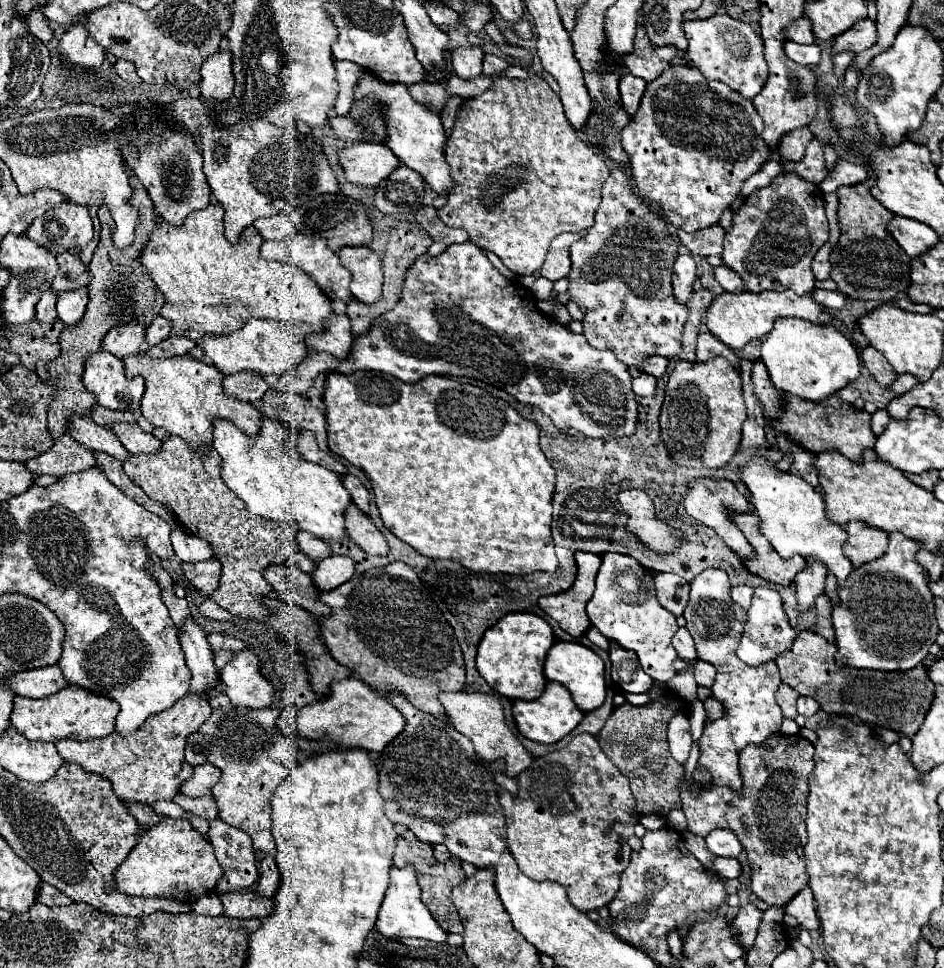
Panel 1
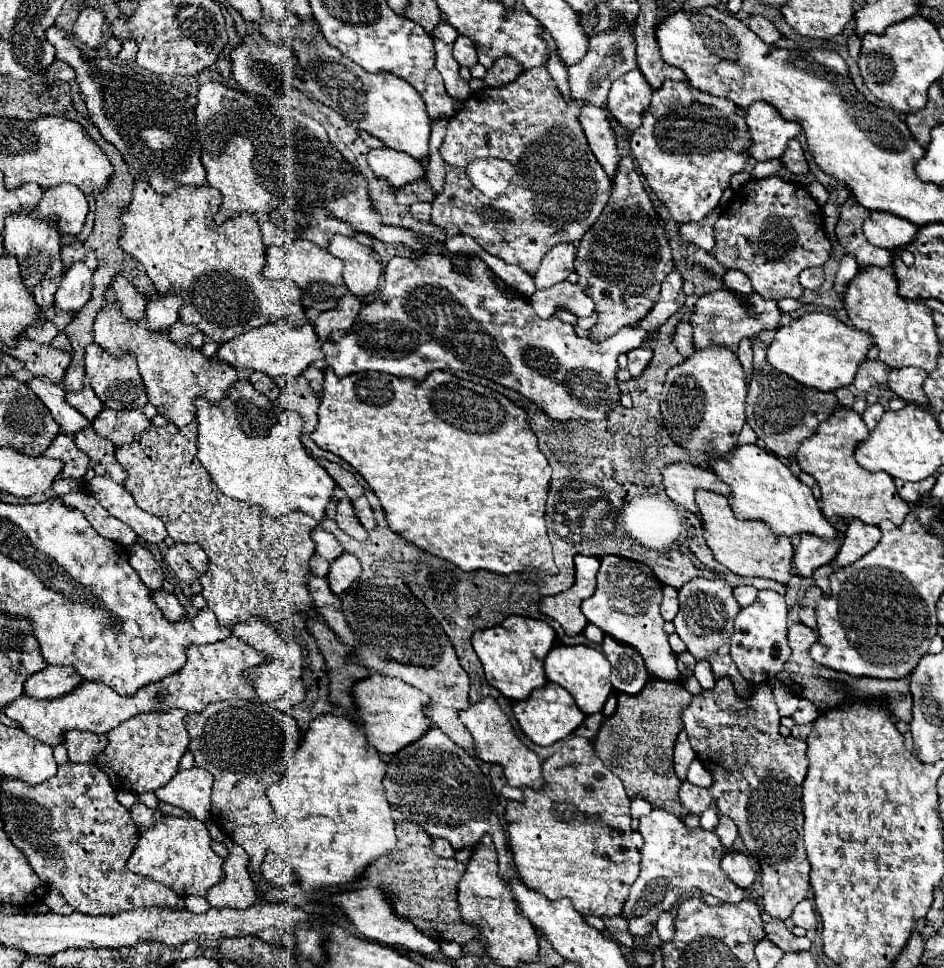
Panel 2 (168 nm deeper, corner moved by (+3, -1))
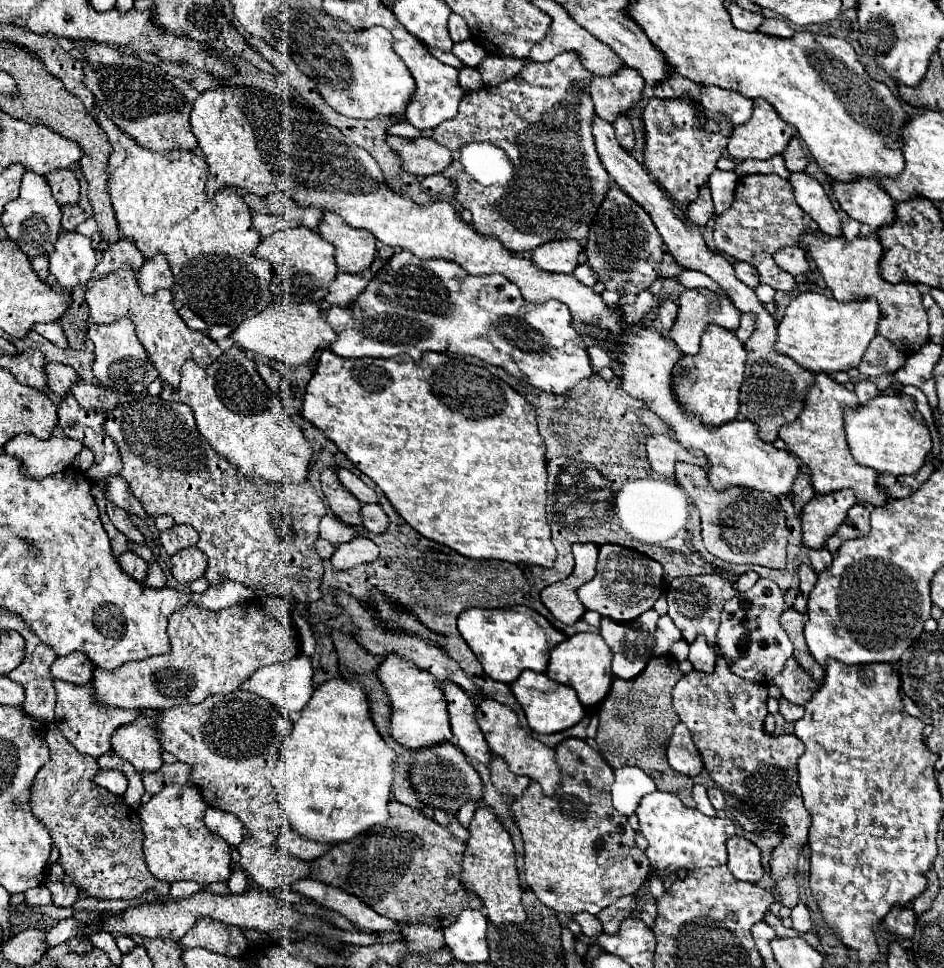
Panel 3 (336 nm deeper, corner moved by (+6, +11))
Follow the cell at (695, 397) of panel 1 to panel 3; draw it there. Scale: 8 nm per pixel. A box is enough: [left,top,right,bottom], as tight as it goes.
[671,324,745,428]

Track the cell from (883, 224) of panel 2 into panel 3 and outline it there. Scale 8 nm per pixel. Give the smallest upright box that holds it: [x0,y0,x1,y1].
[831,180,895,230]

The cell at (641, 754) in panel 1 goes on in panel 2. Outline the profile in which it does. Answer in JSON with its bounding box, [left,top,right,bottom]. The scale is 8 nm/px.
[594,678,692,818]

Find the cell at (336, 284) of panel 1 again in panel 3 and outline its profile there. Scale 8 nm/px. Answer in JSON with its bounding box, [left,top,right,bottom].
[255,226,337,304]

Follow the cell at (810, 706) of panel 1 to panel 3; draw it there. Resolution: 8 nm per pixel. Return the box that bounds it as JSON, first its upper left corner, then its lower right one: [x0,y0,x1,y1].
[779,698,805,722]

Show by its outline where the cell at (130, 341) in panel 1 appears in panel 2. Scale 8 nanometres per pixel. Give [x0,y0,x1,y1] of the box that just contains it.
[106,276,146,320]

